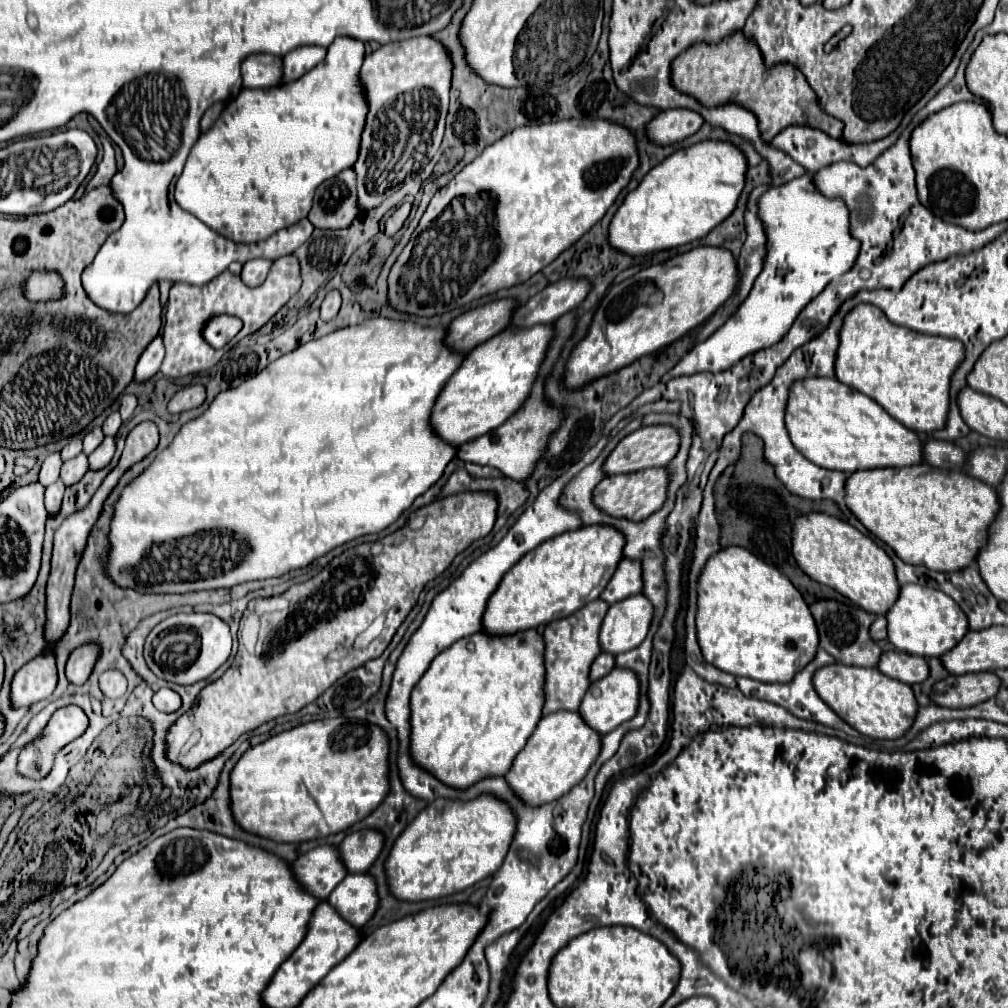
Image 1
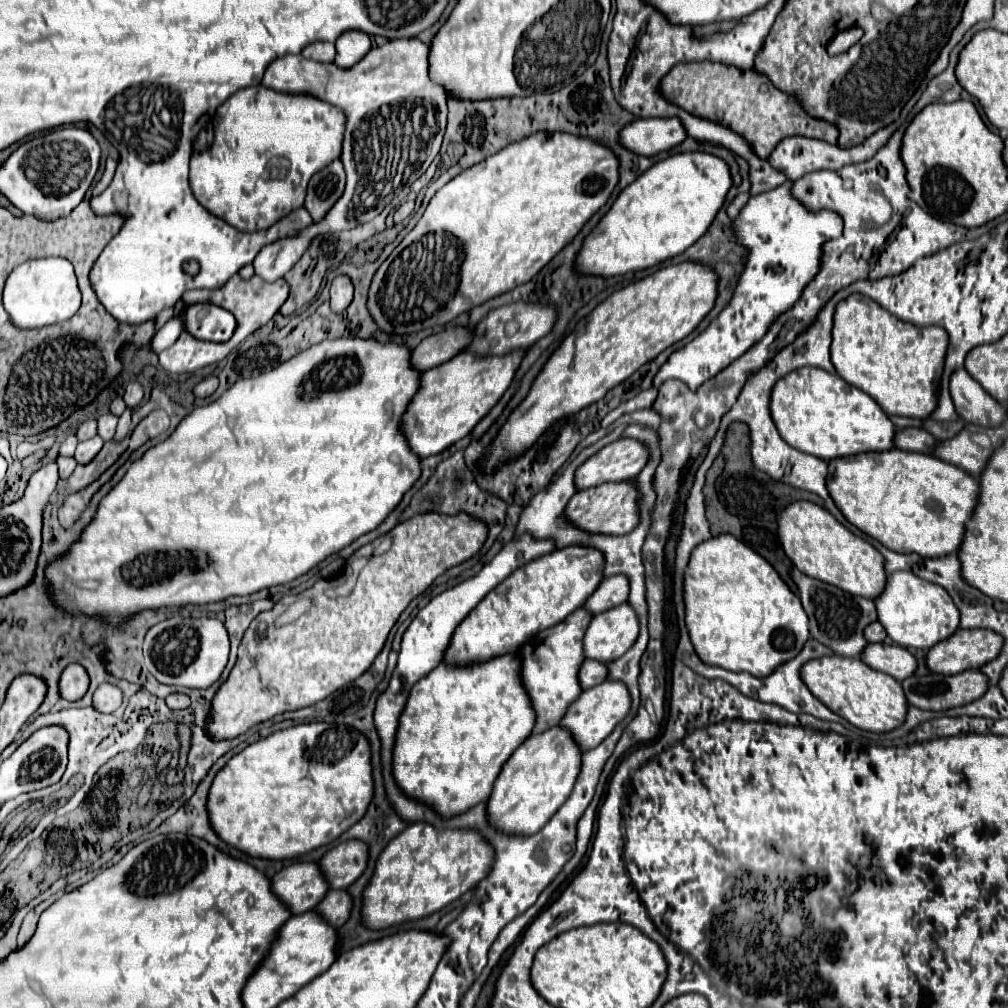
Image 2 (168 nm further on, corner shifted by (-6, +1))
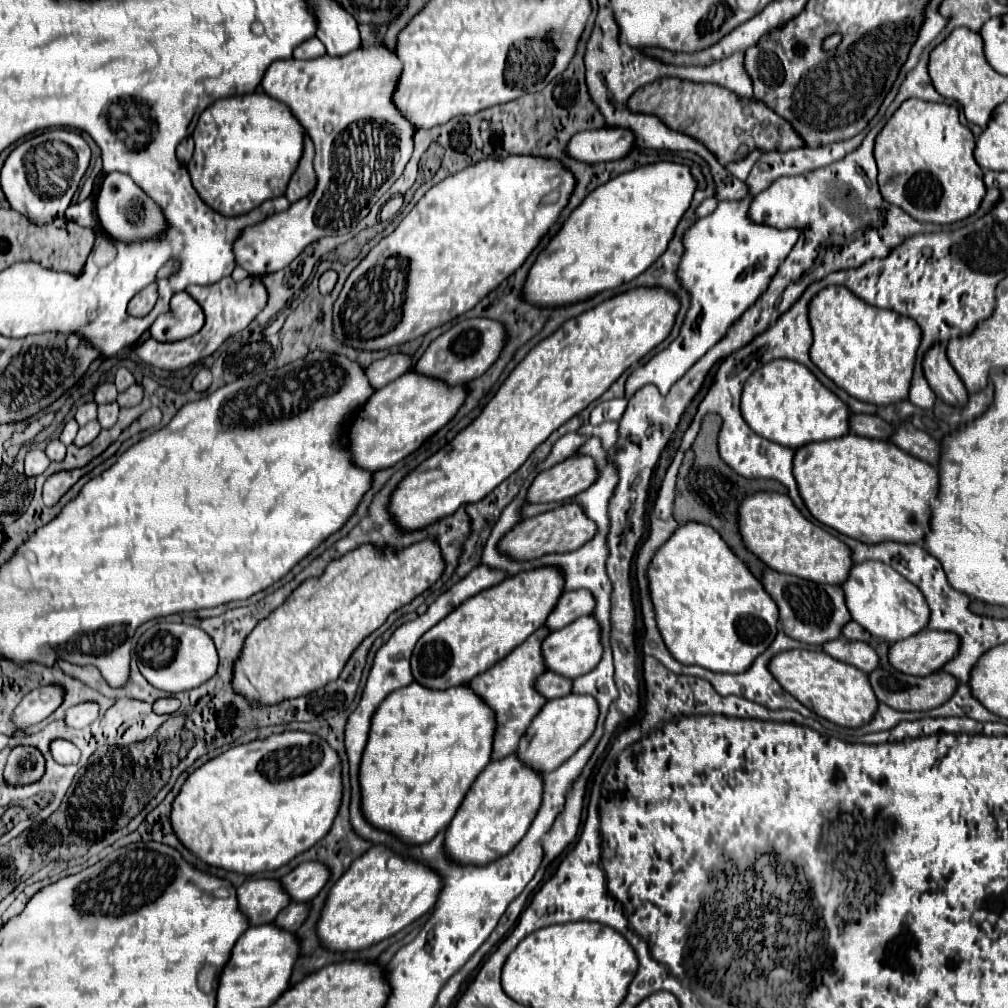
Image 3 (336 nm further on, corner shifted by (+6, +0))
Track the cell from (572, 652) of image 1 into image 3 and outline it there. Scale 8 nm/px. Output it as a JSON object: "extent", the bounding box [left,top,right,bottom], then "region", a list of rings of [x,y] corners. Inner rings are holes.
{"extent":[469,628,549,760],"region":[[[539,628],[533,632],[521,646],[517,646],[505,660],[483,672],[481,676],[475,676],[469,682],[469,688],[495,712],[495,734],[493,734],[493,752],[491,760],[501,760],[517,750],[517,744],[521,736],[525,734],[529,722],[537,716],[537,712],[547,702],[537,690],[535,680],[541,672],[545,672],[545,666],[541,664],[541,640],[549,634],[547,628]]]}

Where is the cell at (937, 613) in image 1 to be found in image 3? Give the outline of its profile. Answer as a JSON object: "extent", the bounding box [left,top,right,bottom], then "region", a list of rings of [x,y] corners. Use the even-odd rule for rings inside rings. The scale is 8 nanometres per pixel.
{"extent":[841,560,929,642],"region":[[[865,560],[851,566],[847,580],[841,584],[845,592],[845,604],[851,618],[861,624],[873,636],[897,642],[921,632],[929,620],[929,606],[921,592],[909,584],[899,572],[879,560]]]}

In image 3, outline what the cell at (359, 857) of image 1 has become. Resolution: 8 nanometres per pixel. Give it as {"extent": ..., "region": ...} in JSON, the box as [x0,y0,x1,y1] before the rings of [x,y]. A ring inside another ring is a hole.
{"extent":[279,862,329,902],"region":[[[303,862],[295,870],[285,874],[279,880],[279,884],[289,894],[291,902],[309,902],[319,894],[327,878],[329,878],[329,870],[325,870],[323,864]]]}

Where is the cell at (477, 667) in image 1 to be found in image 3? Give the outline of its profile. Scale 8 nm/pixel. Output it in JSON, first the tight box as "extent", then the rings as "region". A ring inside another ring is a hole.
{"extent":[359,684,493,846],"region":[[[409,684],[391,692],[371,718],[369,740],[359,766],[361,812],[365,820],[373,828],[393,834],[409,846],[433,840],[449,826],[469,786],[491,762],[491,744],[493,716],[489,716],[489,708],[485,708],[477,696],[469,694],[467,684],[461,688],[449,688],[449,692],[429,692],[429,688],[421,688],[419,684]]]}

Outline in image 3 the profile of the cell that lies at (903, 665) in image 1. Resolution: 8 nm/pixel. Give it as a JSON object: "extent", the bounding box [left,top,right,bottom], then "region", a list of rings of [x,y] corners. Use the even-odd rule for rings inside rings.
{"extent":[821,636,879,674],"region":[[[841,636],[837,640],[829,640],[829,642],[821,644],[821,648],[831,658],[837,658],[837,660],[841,660],[845,664],[857,666],[865,674],[873,672],[873,668],[879,666],[879,658],[877,658],[875,650],[867,642],[853,642],[853,640],[845,640]]]}

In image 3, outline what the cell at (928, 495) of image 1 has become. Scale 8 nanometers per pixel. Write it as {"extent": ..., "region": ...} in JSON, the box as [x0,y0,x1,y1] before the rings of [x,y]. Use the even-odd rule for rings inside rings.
{"extent":[793,434,939,544],"region":[[[857,434],[797,448],[793,454],[793,476],[807,510],[817,522],[865,544],[885,540],[921,542],[927,532],[929,508],[939,488],[935,466],[901,452],[901,448],[889,440],[881,442]]]}

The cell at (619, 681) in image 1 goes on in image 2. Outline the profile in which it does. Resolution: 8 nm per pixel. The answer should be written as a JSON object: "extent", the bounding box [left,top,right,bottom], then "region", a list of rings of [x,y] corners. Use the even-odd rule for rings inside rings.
{"extent":[561,679,631,751],"region":[[[607,679],[601,685],[585,689],[577,697],[577,703],[573,703],[573,707],[567,711],[561,725],[569,727],[573,731],[573,737],[581,745],[581,749],[589,751],[589,749],[597,747],[597,743],[601,743],[617,727],[617,723],[621,723],[629,715],[629,711],[631,711],[631,693],[629,693],[627,685],[621,681]]]}

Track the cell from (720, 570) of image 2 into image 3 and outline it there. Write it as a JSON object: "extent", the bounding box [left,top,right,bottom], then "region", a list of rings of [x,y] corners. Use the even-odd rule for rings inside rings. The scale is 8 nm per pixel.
{"extent":[647,524,777,672],"region":[[[681,524],[651,558],[647,580],[661,638],[681,664],[697,664],[713,672],[745,672],[777,634],[777,604],[773,604],[771,596],[761,588],[761,582],[707,524]]]}

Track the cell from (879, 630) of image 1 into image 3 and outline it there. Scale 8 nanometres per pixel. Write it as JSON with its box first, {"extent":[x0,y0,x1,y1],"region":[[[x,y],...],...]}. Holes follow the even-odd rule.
{"extent":[841,622,871,642],"region":[[[847,622],[845,628],[841,630],[841,634],[847,638],[847,640],[861,640],[861,642],[867,642],[871,638],[869,632],[865,632],[865,628],[861,628],[857,622]]]}

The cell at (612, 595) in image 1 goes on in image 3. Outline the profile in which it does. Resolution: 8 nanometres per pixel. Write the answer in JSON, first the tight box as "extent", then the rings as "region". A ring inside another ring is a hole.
{"extent":[545,590,593,630],"region":[[[577,590],[577,592],[563,592],[561,600],[557,600],[553,612],[549,614],[545,626],[547,630],[557,630],[563,628],[567,624],[571,624],[573,620],[589,614],[593,610],[593,596],[589,596],[589,592],[585,590]]]}

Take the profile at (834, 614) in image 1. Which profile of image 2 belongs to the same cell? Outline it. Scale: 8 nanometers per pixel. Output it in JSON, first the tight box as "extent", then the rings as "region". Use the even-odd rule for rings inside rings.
{"extent":[791,569,877,657],"region":[[[791,569],[791,577],[797,583],[797,593],[801,597],[801,603],[809,615],[809,627],[811,637],[823,643],[825,647],[833,649],[835,655],[841,657],[861,657],[861,651],[865,649],[867,639],[863,635],[865,627],[873,621],[877,621],[877,609],[875,603],[865,597],[853,597],[833,585],[827,585],[823,581],[817,581],[813,577],[803,575],[799,569]]]}

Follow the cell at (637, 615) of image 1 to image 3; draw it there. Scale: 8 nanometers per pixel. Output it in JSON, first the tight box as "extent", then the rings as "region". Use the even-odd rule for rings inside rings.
{"extent":[541,616,603,680],"region":[[[591,616],[577,618],[573,624],[561,628],[557,632],[551,632],[543,640],[543,646],[541,646],[541,656],[543,656],[545,668],[559,676],[571,678],[571,680],[591,672],[599,664],[601,652],[603,650],[601,650],[601,642],[599,642],[599,624]]]}

